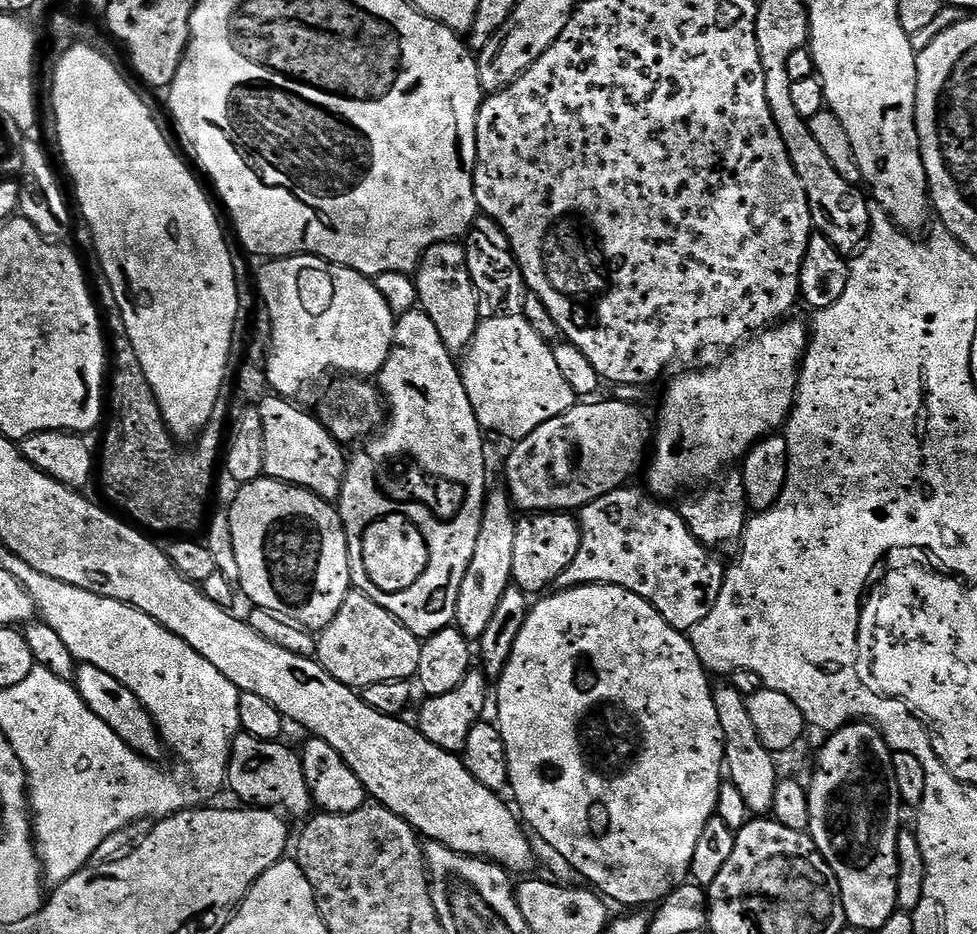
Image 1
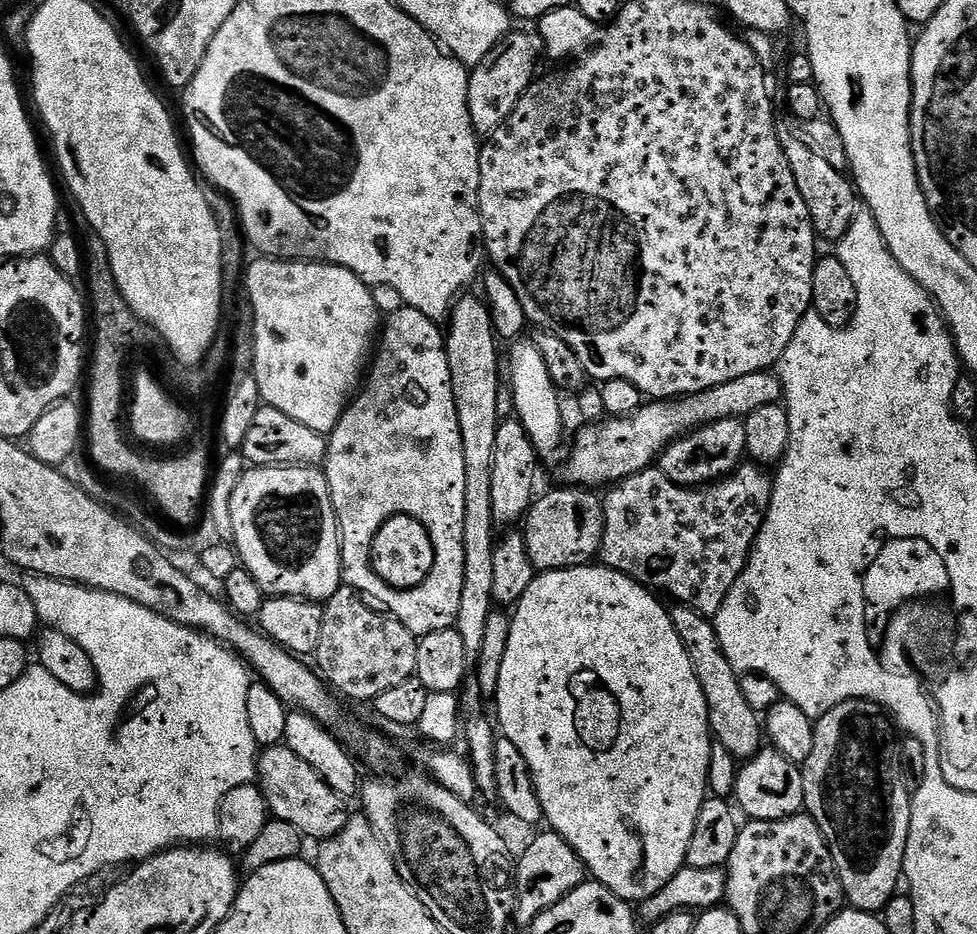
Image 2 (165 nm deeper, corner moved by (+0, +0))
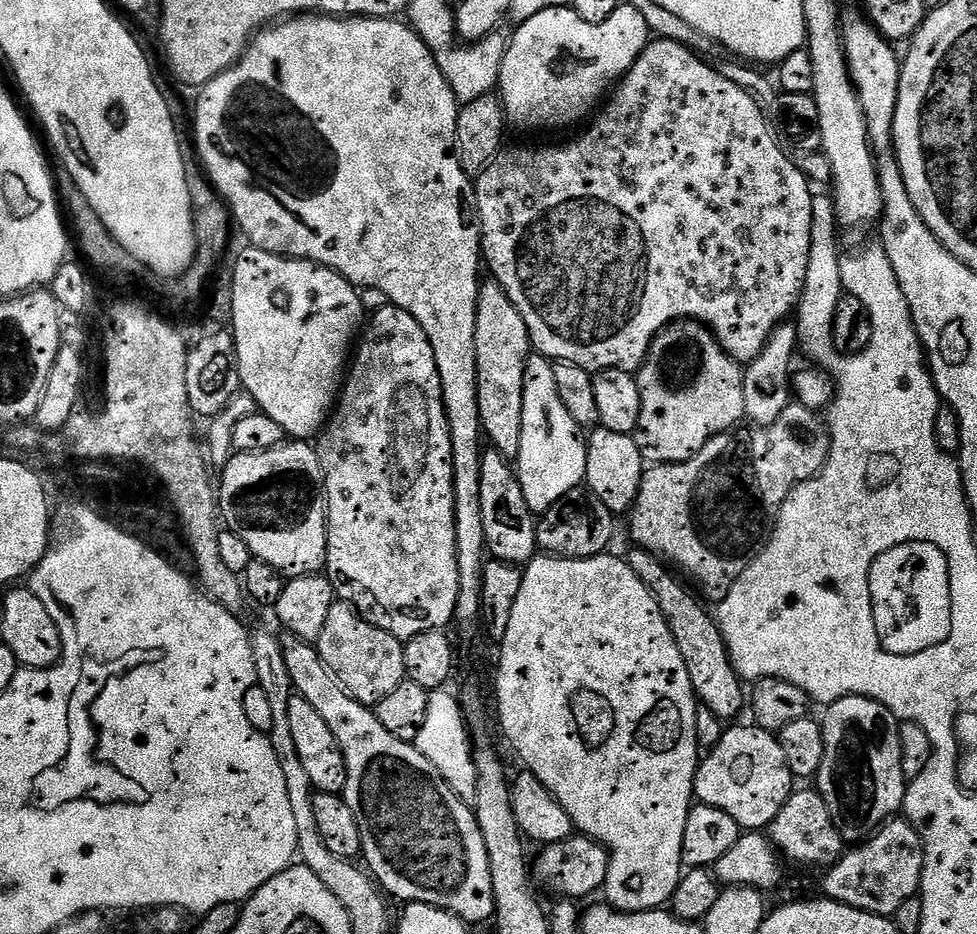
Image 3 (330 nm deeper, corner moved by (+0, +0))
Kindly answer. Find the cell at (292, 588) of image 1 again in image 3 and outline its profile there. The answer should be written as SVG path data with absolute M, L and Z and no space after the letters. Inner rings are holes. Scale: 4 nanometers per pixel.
M285 442L270 450L261 452L236 452L232 459L219 473L218 480L218 501L219 515L226 525L227 531L238 534L246 546L250 546L253 557L262 562L270 562L274 570L278 570L285 577L305 576L315 572L323 573L326 568L326 554L328 553L328 501L324 499L324 471L320 465L319 451L308 442Z

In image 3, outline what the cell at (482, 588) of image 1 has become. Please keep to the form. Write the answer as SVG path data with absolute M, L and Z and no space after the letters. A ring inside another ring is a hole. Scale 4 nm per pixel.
M495 282L480 285L474 350L478 362L478 410L480 427L495 451L514 458L522 446L522 390L532 340L522 314L510 302L506 290Z

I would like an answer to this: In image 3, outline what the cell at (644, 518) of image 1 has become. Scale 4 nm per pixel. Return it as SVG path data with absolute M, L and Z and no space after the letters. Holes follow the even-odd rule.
M792 402L789 403L786 410L782 410L782 414L778 414L778 422L749 427L749 432L740 432L741 430L723 432L714 438L710 438L710 442L706 442L706 446L702 446L702 450L698 450L690 459L683 460L681 464L657 464L649 467L640 483L638 498L632 504L631 512L627 513L626 516L628 528L632 531L631 543L637 548L644 548L648 552L653 552L655 556L659 556L661 560L677 569L680 567L700 587L701 593L699 592L699 595L705 601L719 602L724 600L726 594L730 594L730 586L734 586L734 582L738 582L738 578L744 573L746 566L750 566L750 562L754 562L756 555L767 546L768 539L772 536L772 527L776 524L778 514L782 510L782 502L786 502L788 495L802 482L817 476L824 469L825 462L828 461L832 436L828 433L827 423L821 417L819 420L816 416L819 415L813 409L804 408L801 404Z

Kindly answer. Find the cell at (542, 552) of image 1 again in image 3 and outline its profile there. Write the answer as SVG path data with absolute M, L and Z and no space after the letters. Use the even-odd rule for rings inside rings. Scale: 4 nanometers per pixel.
M577 490L563 496L557 504L550 506L537 519L536 546L541 553L558 556L566 560L585 560L591 556L602 556L609 551L612 535L616 532L614 514L594 493Z

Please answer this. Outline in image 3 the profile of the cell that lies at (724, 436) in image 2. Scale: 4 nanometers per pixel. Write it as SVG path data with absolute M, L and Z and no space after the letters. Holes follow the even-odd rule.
M673 320L648 347L646 358L635 373L641 395L641 416L634 431L636 445L649 465L681 464L690 459L710 438L733 431L744 414L744 368L741 361L726 354L711 328L699 320Z

